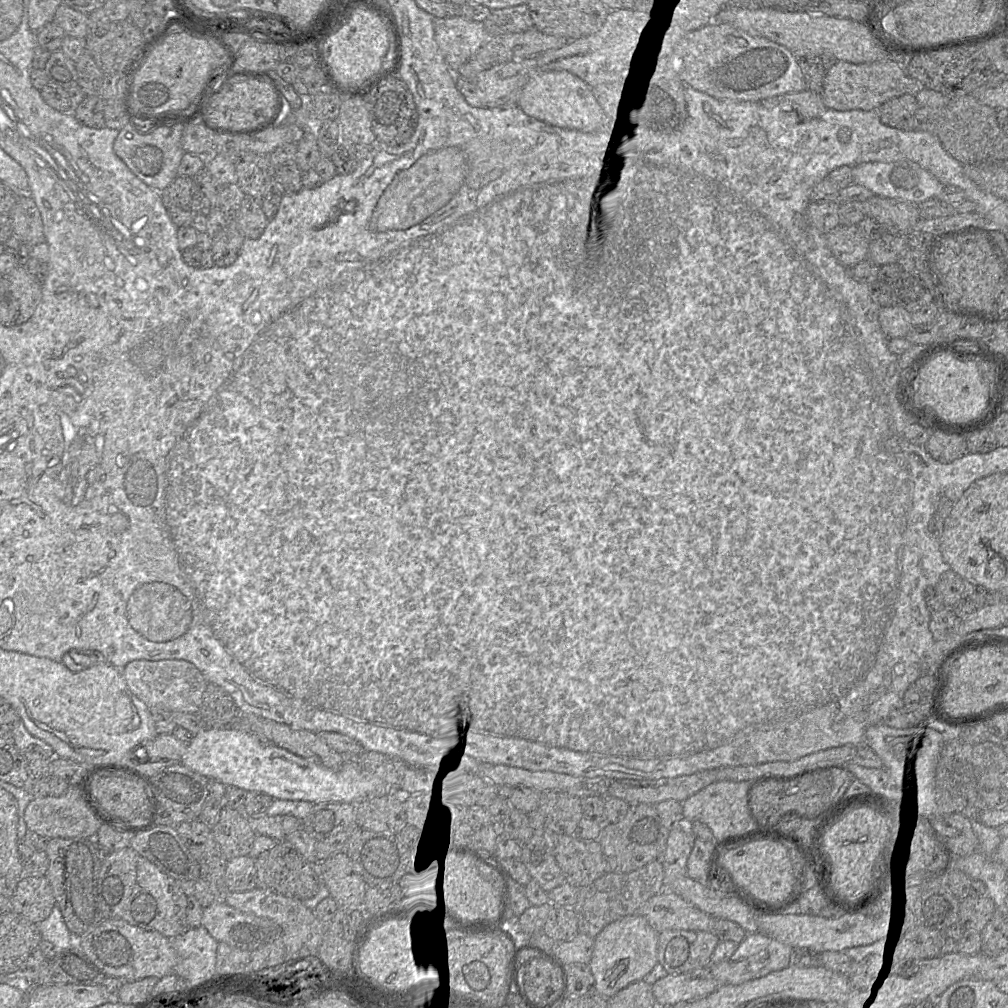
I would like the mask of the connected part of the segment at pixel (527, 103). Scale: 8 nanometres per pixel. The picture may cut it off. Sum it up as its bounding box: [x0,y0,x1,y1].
[517,70,604,131]

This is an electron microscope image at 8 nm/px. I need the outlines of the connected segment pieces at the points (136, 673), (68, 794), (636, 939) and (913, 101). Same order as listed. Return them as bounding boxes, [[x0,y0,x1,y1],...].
[[121,660,208,719],[24,786,102,839],[588,913,658,999],[877,94,919,130]]

